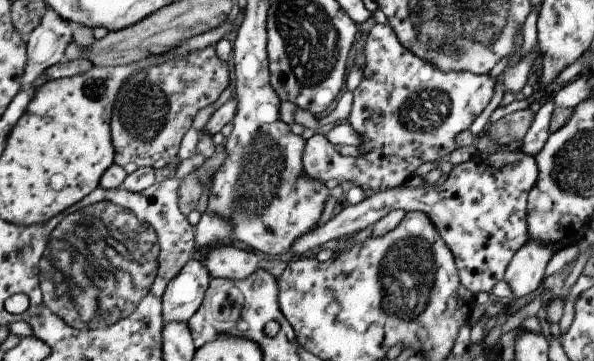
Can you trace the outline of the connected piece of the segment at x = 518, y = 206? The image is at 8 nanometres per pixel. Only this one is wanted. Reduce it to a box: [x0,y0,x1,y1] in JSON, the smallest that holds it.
[290,151,538,295]

